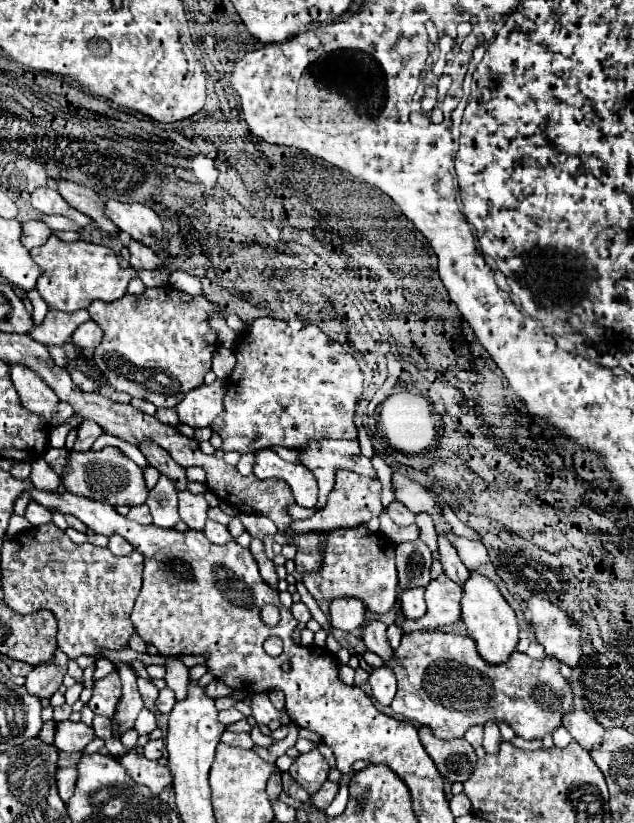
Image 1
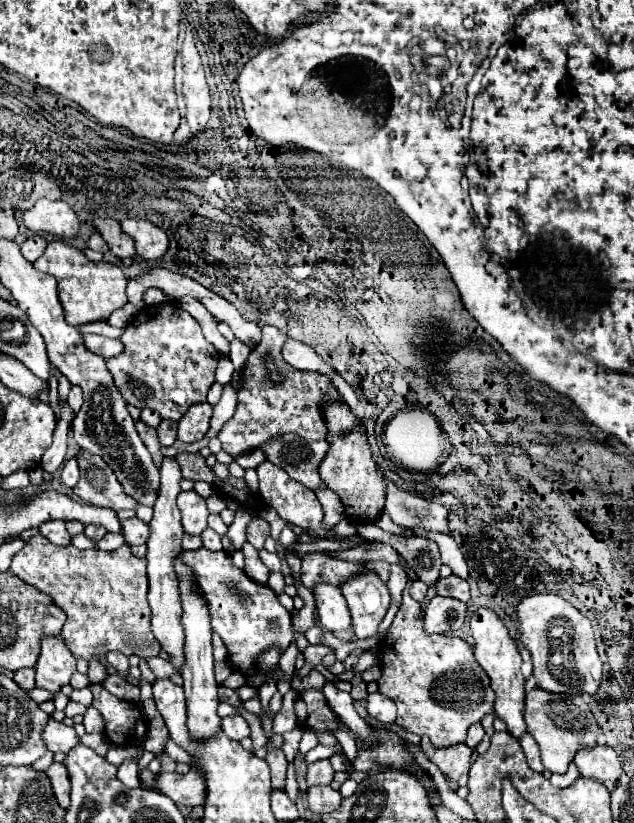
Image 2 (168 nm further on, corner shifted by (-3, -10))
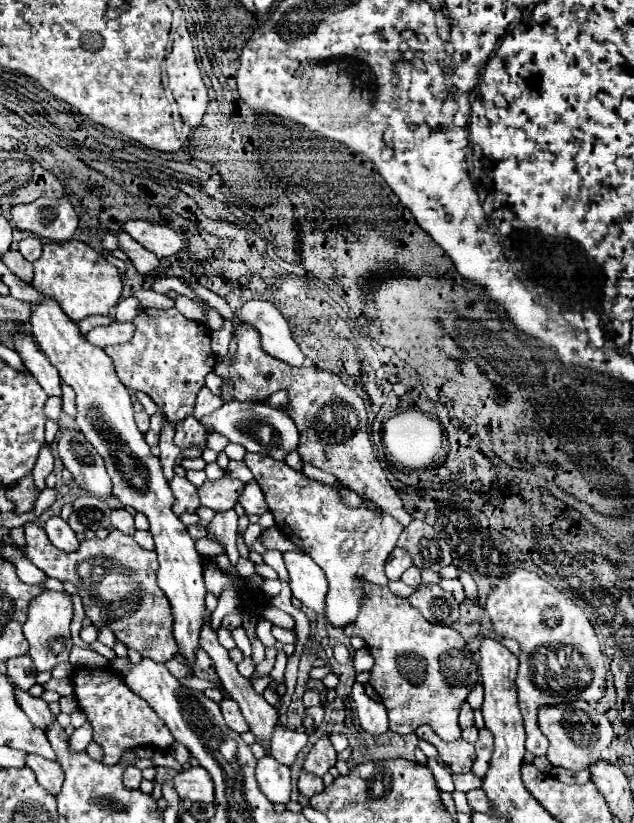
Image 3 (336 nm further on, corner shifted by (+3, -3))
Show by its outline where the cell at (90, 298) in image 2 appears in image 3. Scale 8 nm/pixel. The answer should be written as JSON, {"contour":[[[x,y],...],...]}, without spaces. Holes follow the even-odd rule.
{"contour":[[[64,241],[64,243],[44,243],[42,257],[34,263],[34,281],[32,285],[54,297],[72,321],[82,321],[88,315],[106,315],[122,297],[122,277],[114,265],[104,261],[100,253],[88,247],[82,241]]]}

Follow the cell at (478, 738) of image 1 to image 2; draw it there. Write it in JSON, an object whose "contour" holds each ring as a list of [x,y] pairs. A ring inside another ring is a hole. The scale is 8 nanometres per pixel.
{"contour":[[[476,722],[476,724],[472,724],[470,728],[468,728],[468,736],[466,736],[466,746],[470,746],[470,748],[476,748],[476,744],[484,738],[484,728],[482,728],[482,724],[480,722]]]}

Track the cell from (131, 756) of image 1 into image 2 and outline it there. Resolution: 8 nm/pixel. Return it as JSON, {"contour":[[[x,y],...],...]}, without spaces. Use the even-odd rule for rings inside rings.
{"contour":[[[190,770],[188,774],[162,772],[156,776],[162,794],[170,796],[178,806],[200,806],[206,800],[206,780],[202,772]]]}

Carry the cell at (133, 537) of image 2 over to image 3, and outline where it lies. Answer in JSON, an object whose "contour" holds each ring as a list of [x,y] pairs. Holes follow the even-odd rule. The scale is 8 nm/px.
{"contour":[[[112,509],[112,525],[126,535],[132,535],[136,531],[134,517],[126,509]]]}

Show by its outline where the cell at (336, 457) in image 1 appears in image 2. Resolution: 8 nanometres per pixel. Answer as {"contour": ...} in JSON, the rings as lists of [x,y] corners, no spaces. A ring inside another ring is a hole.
{"contour":[[[286,434],[286,436],[278,436],[278,438],[272,438],[268,442],[264,442],[260,446],[260,450],[264,452],[266,460],[270,460],[272,464],[280,466],[282,470],[286,470],[286,474],[292,478],[292,480],[298,480],[302,482],[304,486],[308,486],[310,490],[316,490],[320,486],[326,486],[322,484],[322,478],[318,476],[318,464],[322,460],[322,456],[326,454],[326,442],[324,440],[314,440],[314,442],[308,442],[308,440],[302,440],[294,434]]]}

